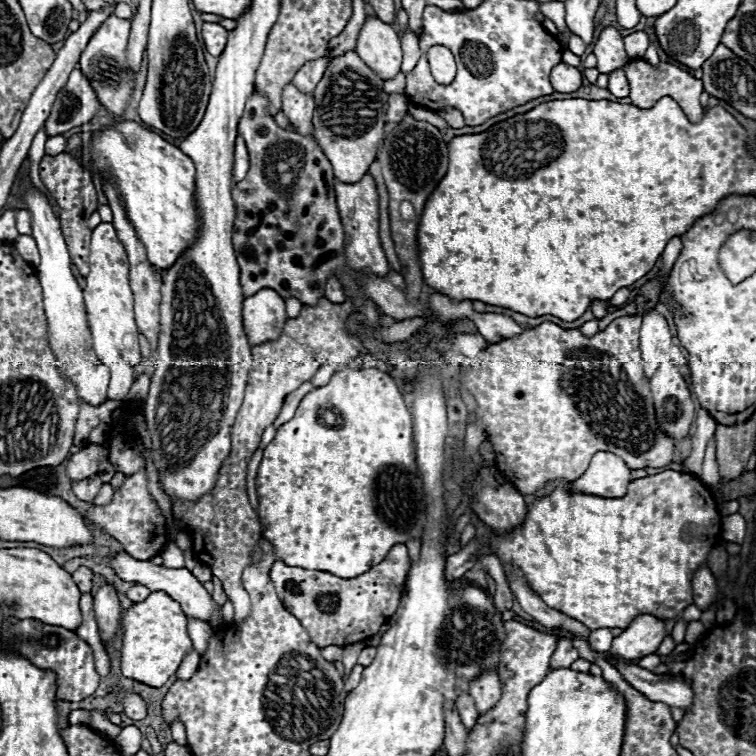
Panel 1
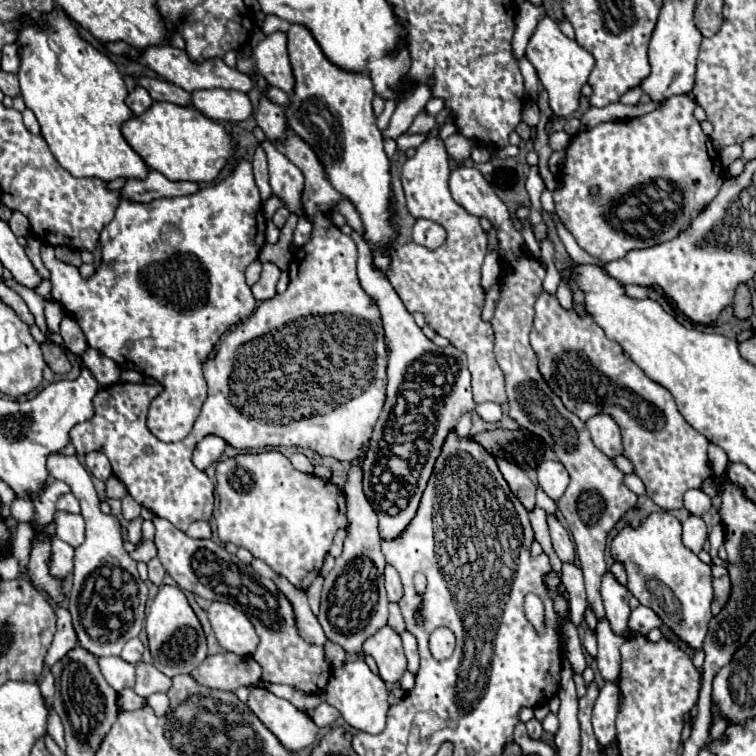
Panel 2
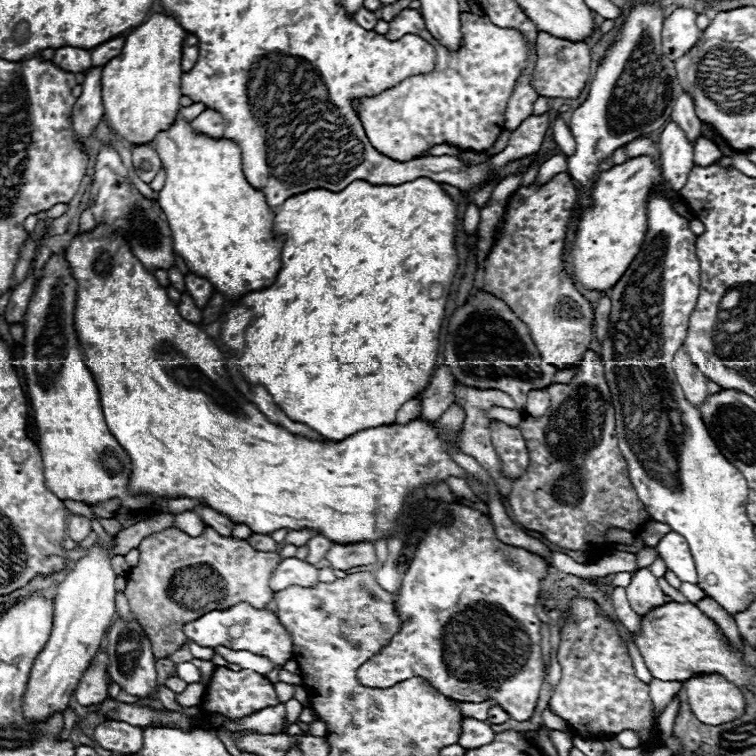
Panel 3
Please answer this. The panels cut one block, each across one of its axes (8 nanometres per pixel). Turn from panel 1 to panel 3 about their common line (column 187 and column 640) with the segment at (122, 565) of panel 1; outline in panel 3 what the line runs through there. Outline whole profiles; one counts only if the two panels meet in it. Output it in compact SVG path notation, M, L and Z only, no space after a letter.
M636 570L630 584L624 588L628 602L636 614L646 614L652 606L664 604L664 592L658 586L658 578L648 570Z

